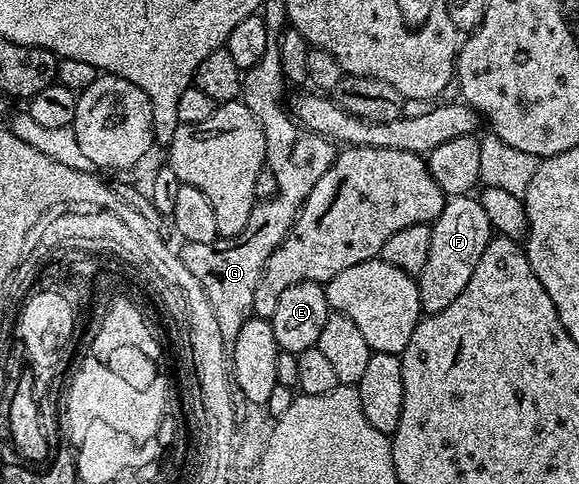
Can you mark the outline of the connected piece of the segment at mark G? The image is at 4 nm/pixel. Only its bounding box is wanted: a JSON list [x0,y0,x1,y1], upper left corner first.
[182,43,337,347]

